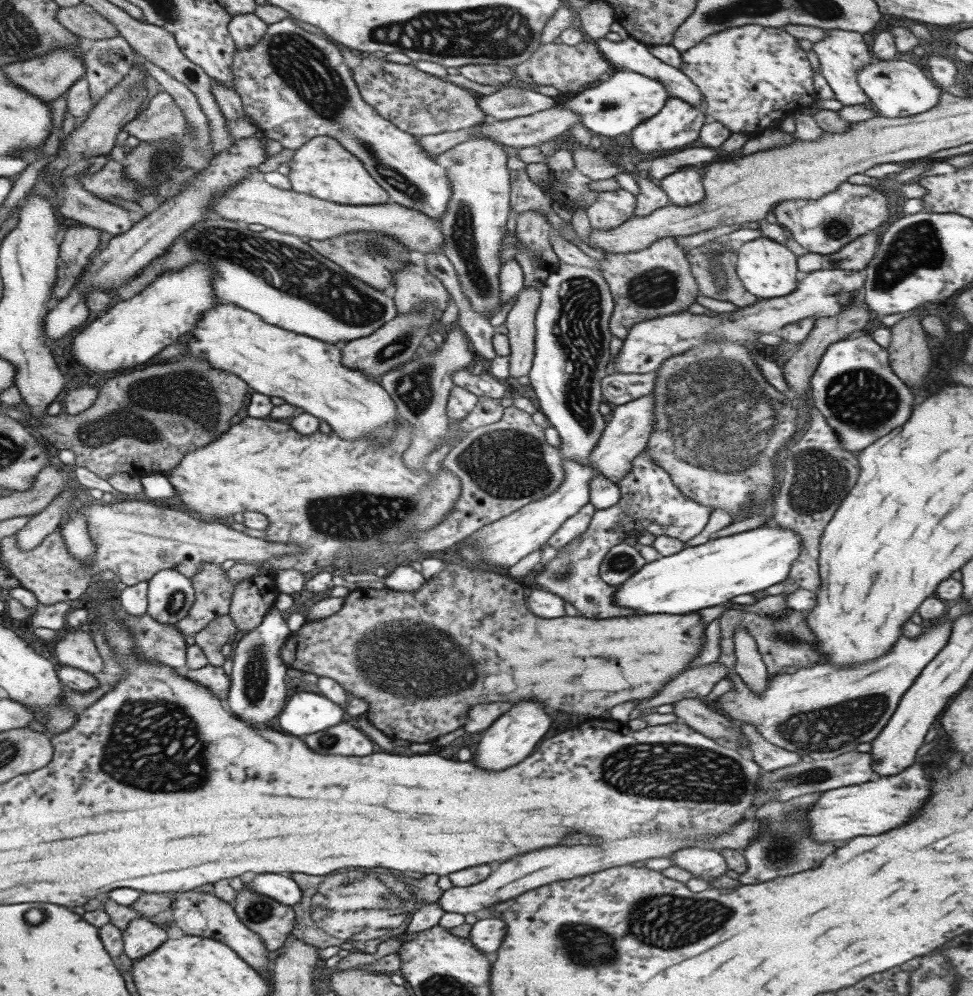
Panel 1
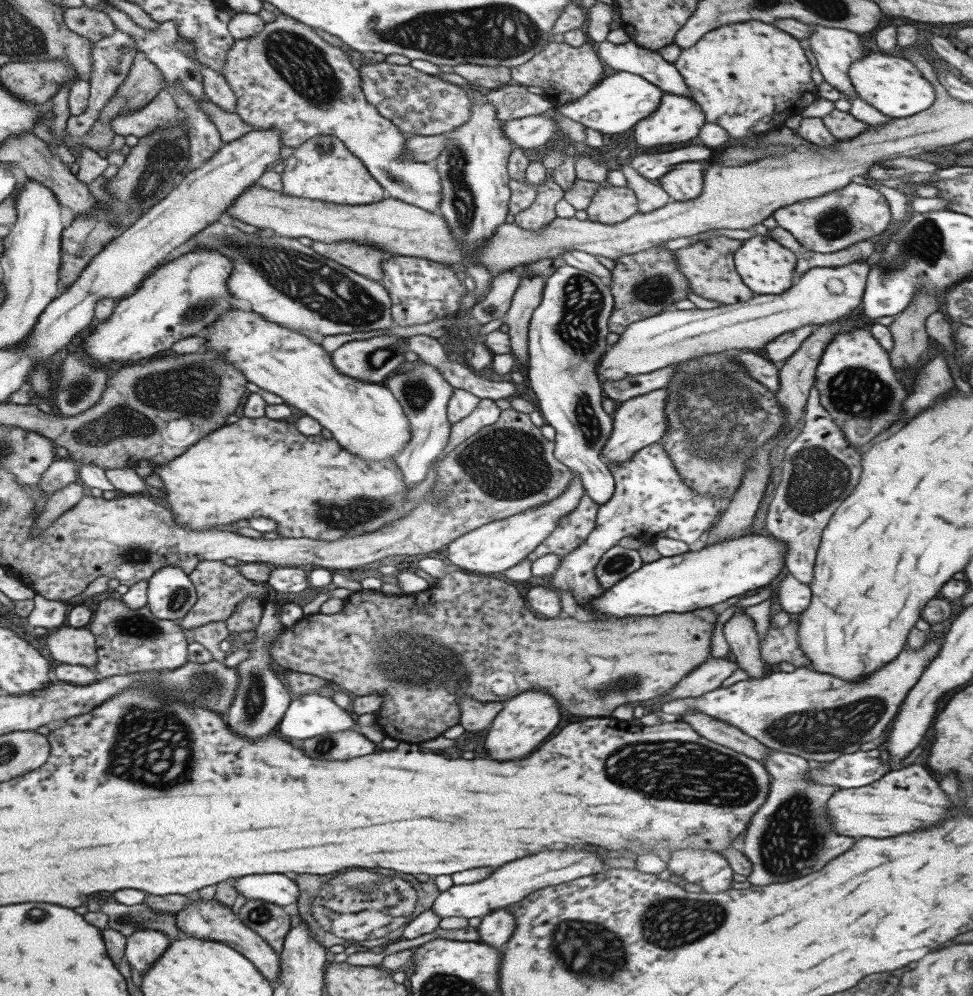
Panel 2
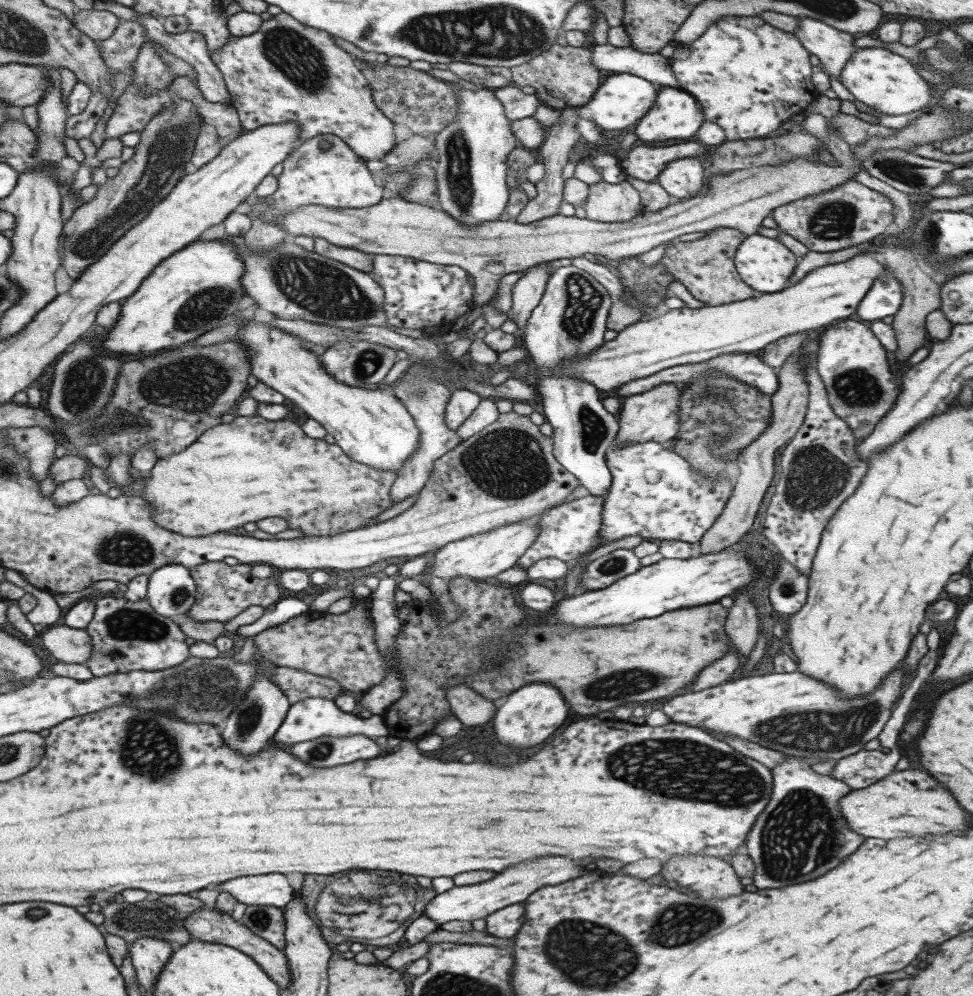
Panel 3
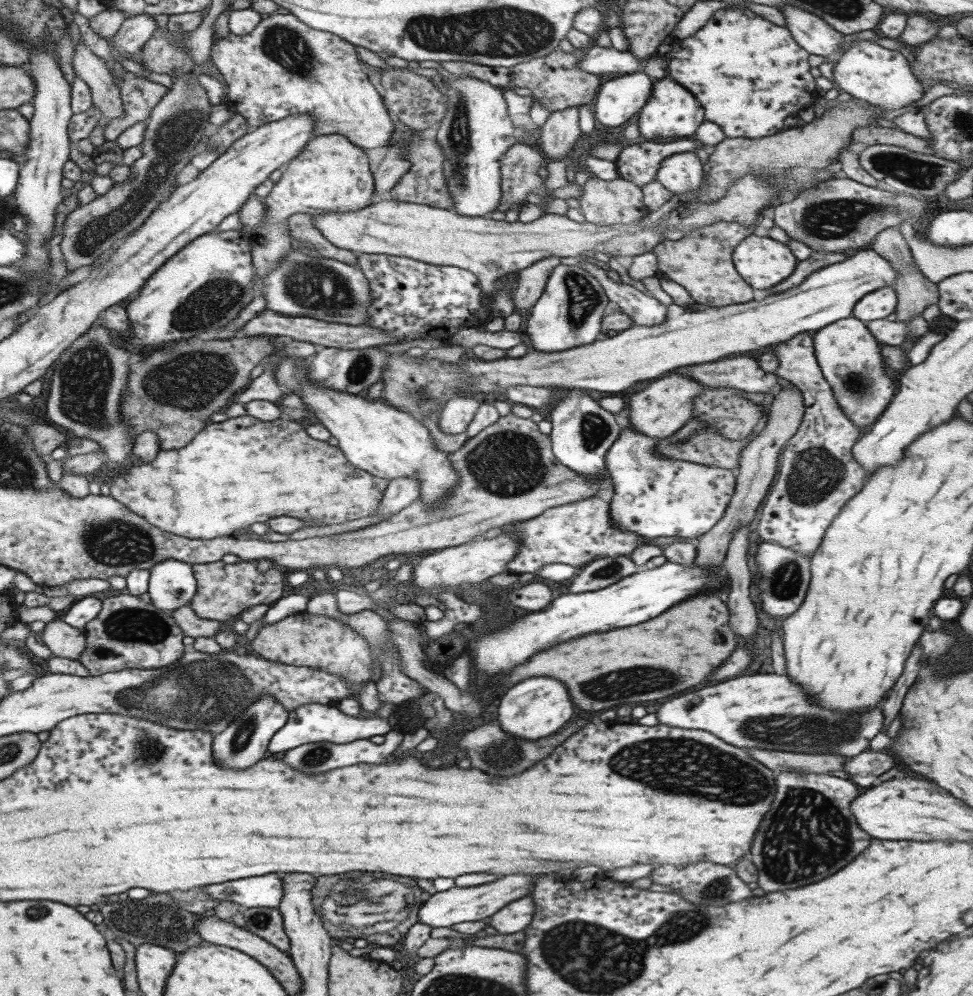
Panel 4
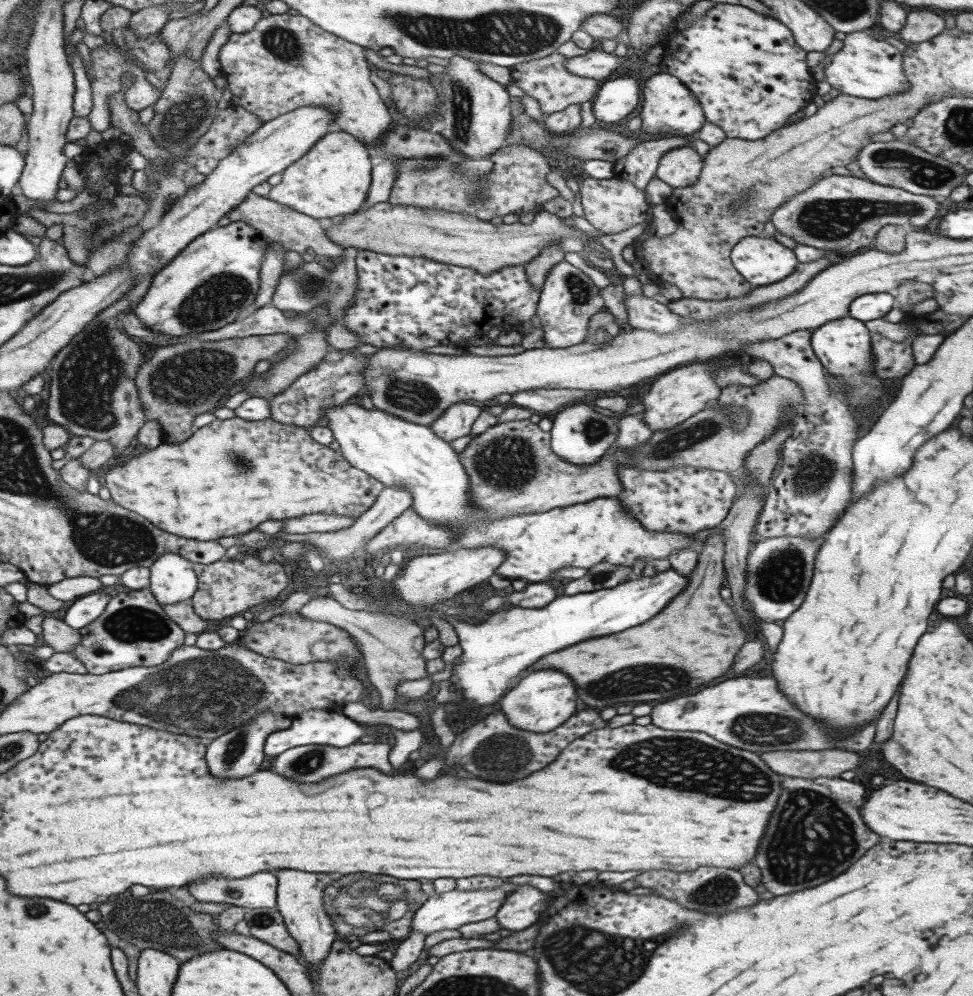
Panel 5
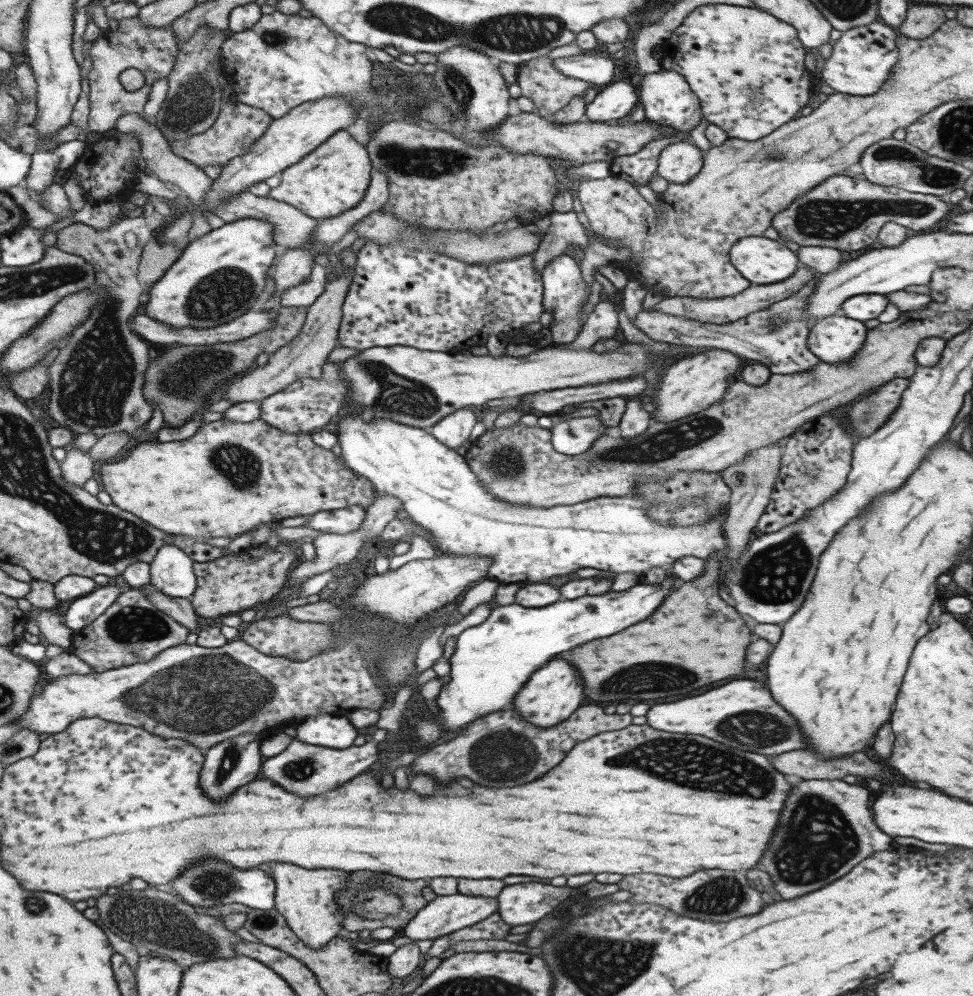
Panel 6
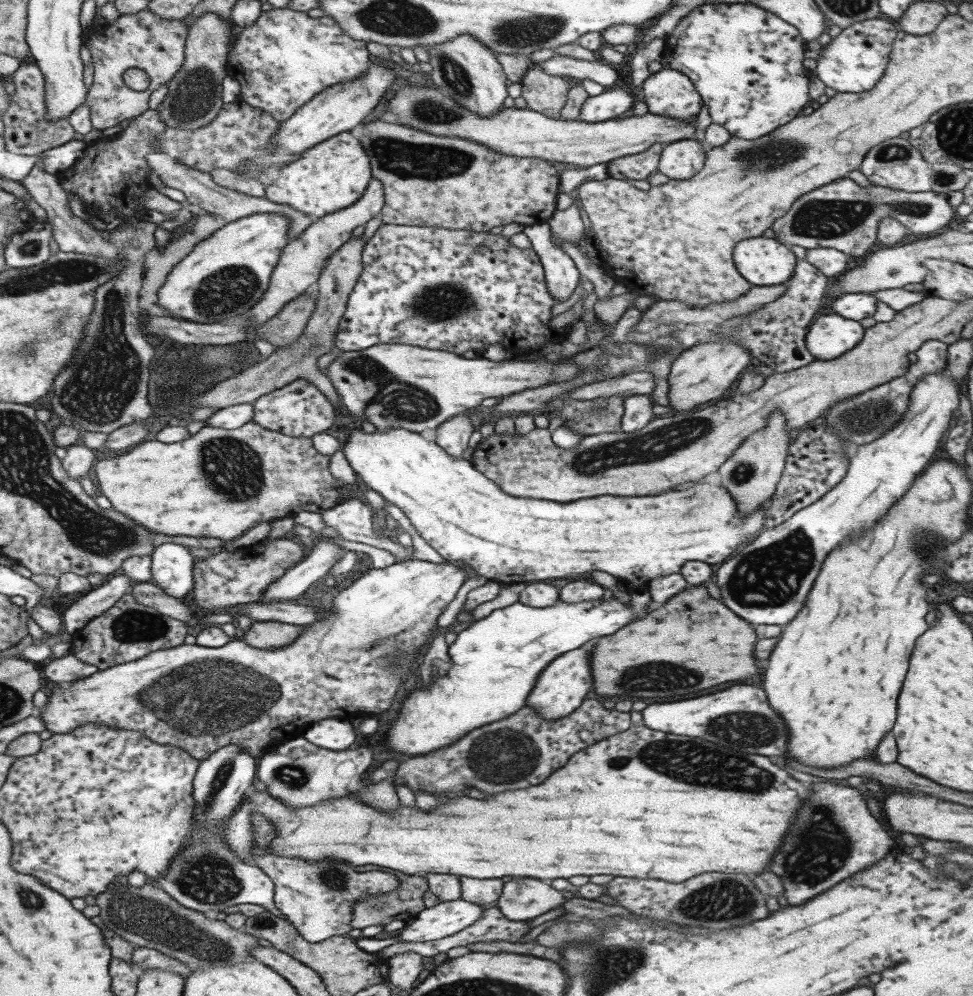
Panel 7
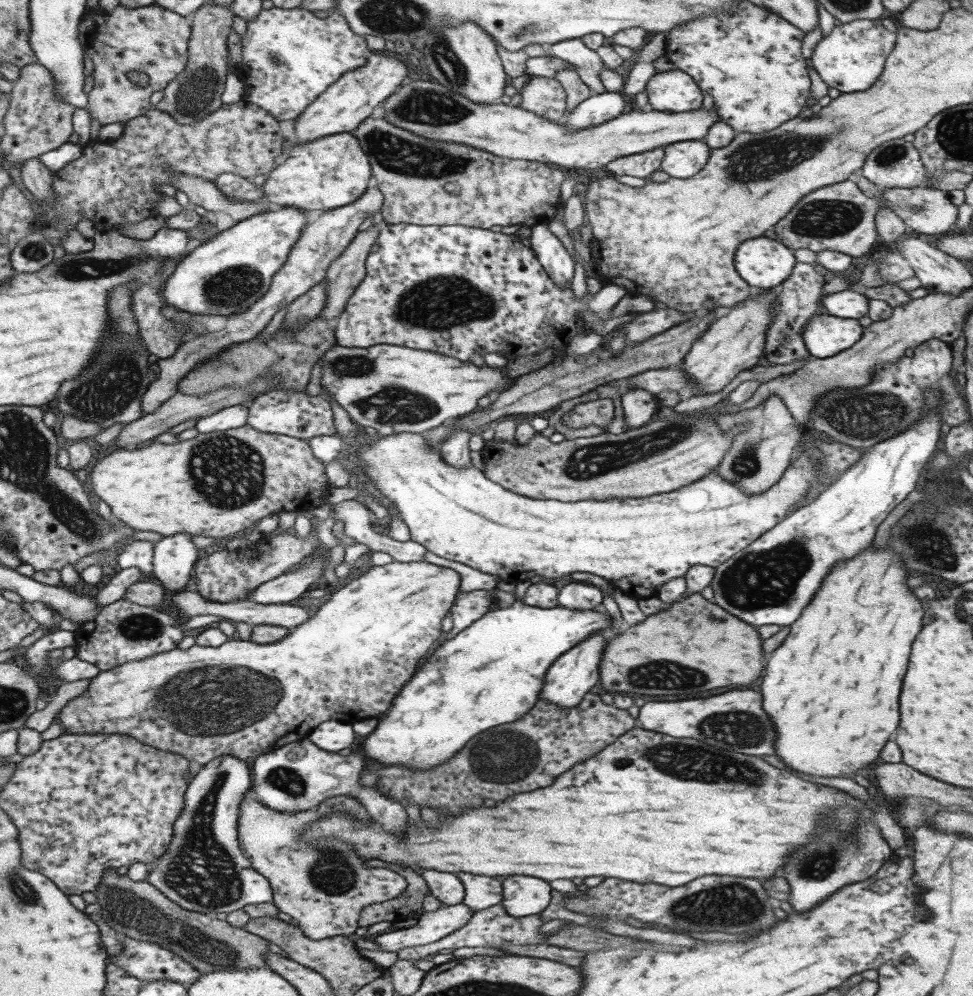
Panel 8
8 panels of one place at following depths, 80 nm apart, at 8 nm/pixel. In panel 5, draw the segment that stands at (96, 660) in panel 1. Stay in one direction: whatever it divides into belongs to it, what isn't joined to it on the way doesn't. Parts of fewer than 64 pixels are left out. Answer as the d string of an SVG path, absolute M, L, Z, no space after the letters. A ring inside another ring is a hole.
M48 615L42 622L42 638L45 645L51 646L55 653L74 653L83 635L80 630L69 626L64 619L59 620Z

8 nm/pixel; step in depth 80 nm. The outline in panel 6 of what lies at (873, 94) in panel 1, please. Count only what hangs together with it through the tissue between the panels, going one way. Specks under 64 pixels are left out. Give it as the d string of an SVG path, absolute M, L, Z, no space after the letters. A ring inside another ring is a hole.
M876 20L844 30L840 37L832 42L831 53L821 66L821 83L827 84L835 93L853 96L869 96L876 93L890 75L891 67L898 57L894 43L896 33L893 27Z

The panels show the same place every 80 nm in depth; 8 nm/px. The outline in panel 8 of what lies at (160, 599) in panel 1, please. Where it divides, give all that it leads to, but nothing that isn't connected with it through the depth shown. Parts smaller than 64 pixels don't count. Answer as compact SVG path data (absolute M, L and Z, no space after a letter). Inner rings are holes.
M177 533L152 545L152 572L168 593L183 591L192 568L203 554L191 543L191 535Z

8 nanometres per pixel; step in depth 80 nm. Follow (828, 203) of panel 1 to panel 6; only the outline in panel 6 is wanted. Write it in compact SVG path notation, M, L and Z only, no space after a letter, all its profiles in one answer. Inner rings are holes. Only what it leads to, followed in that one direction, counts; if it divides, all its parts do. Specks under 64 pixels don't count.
M845 175L829 176L827 181L813 187L807 193L795 198L787 209L775 214L771 219L772 226L779 235L779 241L791 241L799 247L833 248L841 254L863 250L876 242L879 229L886 222L894 222L910 230L910 233L923 230L933 230L937 222L941 222L945 216L951 213L949 206L932 194L909 193L889 186L878 186L865 180L848 178Z

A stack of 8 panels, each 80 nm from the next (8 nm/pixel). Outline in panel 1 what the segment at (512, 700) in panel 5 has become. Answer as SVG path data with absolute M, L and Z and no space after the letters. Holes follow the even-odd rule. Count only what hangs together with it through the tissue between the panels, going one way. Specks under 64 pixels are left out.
M515 702L482 733L473 762L483 770L509 768L531 754L531 750L539 744L549 726L551 726L551 716L541 708L539 702Z

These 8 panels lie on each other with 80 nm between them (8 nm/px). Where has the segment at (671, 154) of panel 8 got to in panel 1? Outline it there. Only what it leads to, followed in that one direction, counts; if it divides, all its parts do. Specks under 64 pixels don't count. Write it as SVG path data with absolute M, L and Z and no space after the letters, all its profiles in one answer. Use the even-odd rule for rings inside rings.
M682 166L674 174L659 180L660 190L666 194L673 206L693 206L703 201L702 170L696 166Z

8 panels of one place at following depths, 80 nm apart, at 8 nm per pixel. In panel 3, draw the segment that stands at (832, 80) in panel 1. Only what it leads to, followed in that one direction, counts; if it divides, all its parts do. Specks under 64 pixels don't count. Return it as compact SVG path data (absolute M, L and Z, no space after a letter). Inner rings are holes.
M799 17L795 38L809 54L819 59L821 71L840 79L838 74L848 58L855 52L851 34L831 28L814 18Z

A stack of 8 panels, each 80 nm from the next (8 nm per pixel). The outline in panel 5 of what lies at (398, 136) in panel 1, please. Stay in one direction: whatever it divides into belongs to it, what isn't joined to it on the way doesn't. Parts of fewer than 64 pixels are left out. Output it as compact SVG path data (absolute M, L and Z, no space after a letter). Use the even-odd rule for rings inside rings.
M270 14L261 17L246 33L231 33L217 53L220 72L227 81L231 97L230 103L248 110L262 122L277 118L290 110L302 106L315 105L330 110L336 118L331 131L345 131L351 136L360 136L363 144L373 146L391 126L386 99L377 95L377 90L369 78L369 63L365 60L363 47L353 45L325 32L315 23L301 15Z

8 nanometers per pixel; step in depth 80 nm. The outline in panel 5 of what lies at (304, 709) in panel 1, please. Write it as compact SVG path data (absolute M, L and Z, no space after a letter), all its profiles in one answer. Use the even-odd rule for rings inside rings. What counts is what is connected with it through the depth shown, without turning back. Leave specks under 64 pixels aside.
M312 708L290 719L291 725L289 725L289 729L271 732L271 734L267 735L262 748L265 756L277 756L277 753L283 752L288 748L309 744L323 744L335 748L343 748L355 743L359 736L365 734L365 730L362 728L363 725L353 722L353 720L339 712L339 709L315 710Z

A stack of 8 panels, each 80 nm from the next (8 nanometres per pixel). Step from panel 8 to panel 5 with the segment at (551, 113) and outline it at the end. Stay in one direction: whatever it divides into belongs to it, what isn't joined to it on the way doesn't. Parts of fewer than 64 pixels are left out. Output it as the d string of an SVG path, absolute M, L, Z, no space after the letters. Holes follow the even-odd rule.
M555 52L543 58L520 62L510 67L511 84L521 88L525 95L534 98L538 102L543 116L562 111L570 104L580 105L582 102L589 101L598 91L599 81L571 74L564 66L565 61L565 57Z

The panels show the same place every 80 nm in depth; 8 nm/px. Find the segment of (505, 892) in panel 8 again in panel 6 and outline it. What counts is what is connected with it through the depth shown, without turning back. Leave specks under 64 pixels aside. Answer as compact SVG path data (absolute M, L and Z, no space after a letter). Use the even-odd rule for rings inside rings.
M539 882L504 885L496 896L498 915L509 927L535 923L559 904L571 899L573 892L567 885L555 887Z

